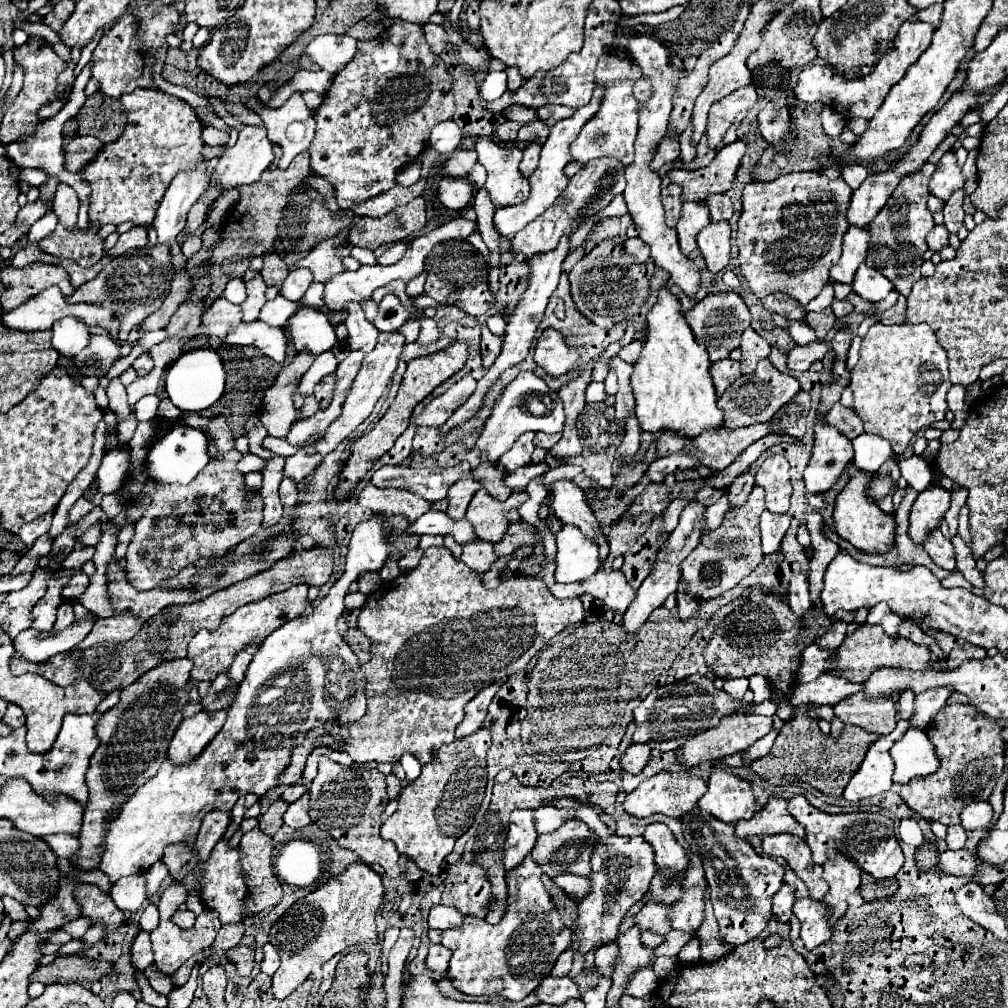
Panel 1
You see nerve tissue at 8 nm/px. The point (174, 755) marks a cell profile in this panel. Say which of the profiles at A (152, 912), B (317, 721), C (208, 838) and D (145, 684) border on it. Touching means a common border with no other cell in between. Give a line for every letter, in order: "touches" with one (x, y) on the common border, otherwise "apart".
A: apart
B: touches (203, 750)
C: apart
D: touches (173, 736)

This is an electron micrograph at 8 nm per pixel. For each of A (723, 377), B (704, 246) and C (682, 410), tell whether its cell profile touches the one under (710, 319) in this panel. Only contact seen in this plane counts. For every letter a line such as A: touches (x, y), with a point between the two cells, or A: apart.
A: touches (719, 359)
B: apart
C: touches (695, 338)

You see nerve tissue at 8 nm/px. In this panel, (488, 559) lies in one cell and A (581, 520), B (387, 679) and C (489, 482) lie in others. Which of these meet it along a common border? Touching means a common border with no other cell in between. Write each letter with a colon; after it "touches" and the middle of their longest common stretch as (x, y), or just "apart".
A: apart
B: touches (470, 568)
C: apart

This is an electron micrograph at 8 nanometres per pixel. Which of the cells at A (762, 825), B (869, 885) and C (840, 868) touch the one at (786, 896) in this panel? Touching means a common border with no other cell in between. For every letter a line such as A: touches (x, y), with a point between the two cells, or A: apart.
A: apart
B: apart
C: apart

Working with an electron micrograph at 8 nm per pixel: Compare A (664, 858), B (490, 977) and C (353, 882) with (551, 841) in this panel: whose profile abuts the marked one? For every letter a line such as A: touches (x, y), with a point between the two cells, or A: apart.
A: apart
B: touches (536, 863)
C: apart

